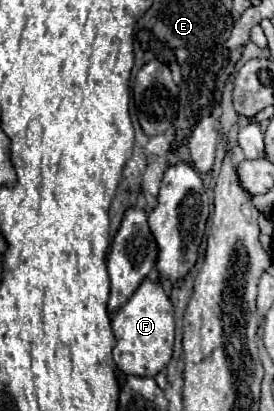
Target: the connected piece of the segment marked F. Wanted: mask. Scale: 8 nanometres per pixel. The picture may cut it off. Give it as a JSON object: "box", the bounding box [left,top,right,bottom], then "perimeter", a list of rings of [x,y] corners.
{"box":[112,280,174,378],"perimeter":[[[144,280],[134,296],[112,314],[112,330],[116,336],[114,362],[124,374],[154,378],[172,358],[174,348],[174,316],[172,302],[156,280]]]}

